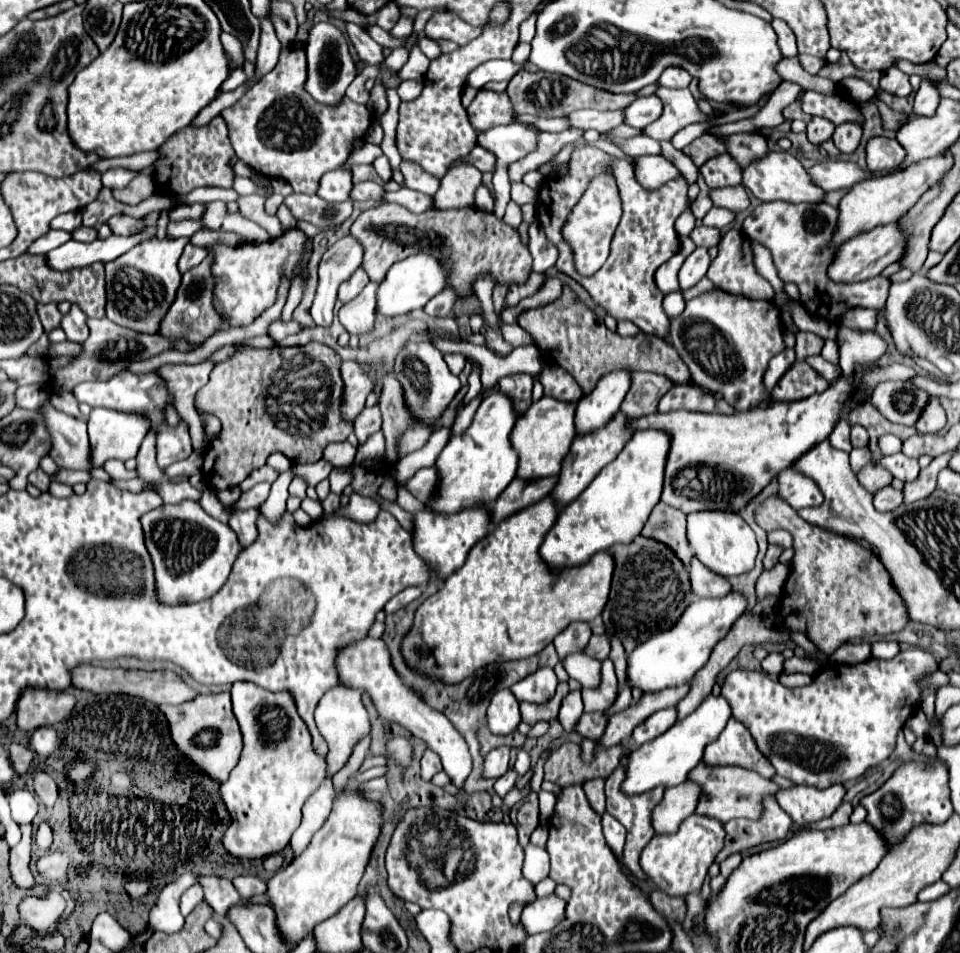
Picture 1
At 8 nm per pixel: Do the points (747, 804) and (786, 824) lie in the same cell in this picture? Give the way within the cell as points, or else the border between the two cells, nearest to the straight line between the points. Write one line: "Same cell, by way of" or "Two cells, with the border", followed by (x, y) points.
Two cells, with the border (723, 824), (737, 818), (753, 820), (760, 818), (763, 798), (769, 794), (775, 794)

